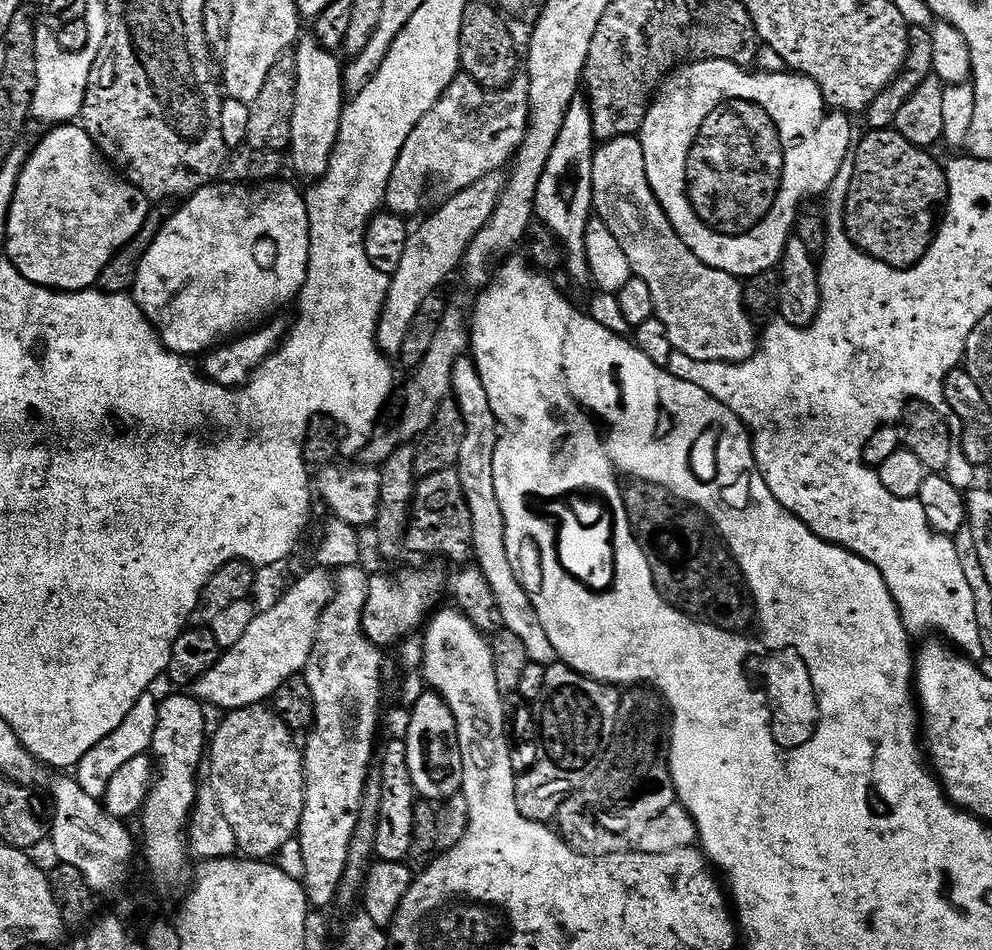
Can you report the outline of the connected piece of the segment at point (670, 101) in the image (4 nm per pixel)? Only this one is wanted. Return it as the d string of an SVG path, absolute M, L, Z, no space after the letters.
M696 60L691 63L677 67L660 85L648 108L644 125L640 127L638 135L642 142L642 150L646 154L646 178L682 242L686 242L686 246L690 246L690 250L706 266L722 270L737 278L771 272L779 265L786 242L794 234L796 216L800 213L802 205L809 198L823 197L840 167L849 159L850 149L854 144L852 124L848 121L851 119L839 110L829 111L824 103L822 90L808 76L793 74L788 70L748 72L752 70L739 64L732 64L728 60Z

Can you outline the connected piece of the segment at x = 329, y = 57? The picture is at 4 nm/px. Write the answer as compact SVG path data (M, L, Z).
M301 35L294 51L298 66L298 86L294 94L290 168L312 182L328 168L338 138L340 119L346 103L344 68L341 57L333 49L322 47L315 35Z

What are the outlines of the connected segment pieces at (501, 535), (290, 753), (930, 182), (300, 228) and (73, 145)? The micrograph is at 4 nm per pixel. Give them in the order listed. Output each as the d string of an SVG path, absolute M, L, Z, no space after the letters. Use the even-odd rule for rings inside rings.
M465 354L454 362L452 374L451 399L455 401L460 419L463 423L463 436L461 438L461 449L454 465L458 478L462 482L462 494L466 498L466 506L470 506L470 526L472 527L472 556L475 567L482 570L486 576L487 584L494 591L497 617L503 627L512 634L516 634L525 644L529 661L533 664L548 667L557 663L556 651L550 644L550 638L546 636L546 630L538 619L537 611L534 610L525 588L518 582L514 570L510 566L510 554L506 554L506 518L502 518L502 506L498 506L498 490L494 490L494 450L498 439L498 425L494 410L490 410L490 397L486 394L486 386L482 386L482 378L478 374L476 364L471 355Z
M265 703L231 709L217 728L208 746L209 787L216 796L216 804L234 832L237 849L249 859L271 859L280 848L299 833L302 810L305 806L303 751L277 713Z
M872 130L867 133L869 136L859 137L854 148L854 155L851 157L852 177L850 178L850 190L844 207L844 232L863 250L868 256L873 256L878 262L889 264L891 268L911 268L917 264L928 252L932 239L936 237L936 229L948 206L948 174L947 171L932 157L931 151L914 146L902 138L895 130Z
M235 182L209 184L187 197L181 203L184 205L165 219L163 228L138 266L130 295L142 314L156 325L160 341L170 351L185 358L199 357L223 345L229 338L247 333L253 326L279 313L276 311L283 304L291 300L293 303L299 297L308 277L310 218L305 193L292 184L280 183L261 182L255 186Z
M69 122L52 126L46 132L48 133L37 142L36 149L33 147L29 151L28 160L24 163L24 169L18 178L18 186L14 194L14 202L10 206L10 218L8 219L7 259L22 274L22 278L26 278L38 286L54 288L57 292L83 292L91 289L99 281L102 270L111 262L112 257L120 251L120 248L129 244L144 229L144 223L148 221L150 201L142 194L140 188L135 188L133 184L128 183L127 179L122 178L121 173L105 159L100 149L92 141L92 135L79 123Z

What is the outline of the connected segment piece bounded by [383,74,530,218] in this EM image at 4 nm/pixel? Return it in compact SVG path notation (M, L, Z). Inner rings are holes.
M467 74L456 76L442 98L434 102L430 114L410 130L410 138L406 138L406 146L394 162L383 207L396 216L412 218L415 212L425 211L431 184L455 194L478 182L478 178L501 171L526 138L529 119L527 79L517 78L506 88L483 88Z

